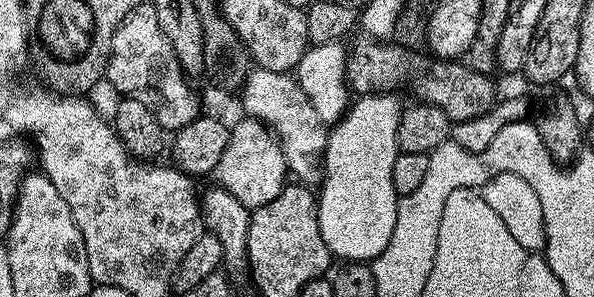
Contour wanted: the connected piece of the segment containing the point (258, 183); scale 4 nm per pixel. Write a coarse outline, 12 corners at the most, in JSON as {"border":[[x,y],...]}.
{"border":[[257,119],[231,125],[214,176],[251,210],[274,202],[290,173]]}

